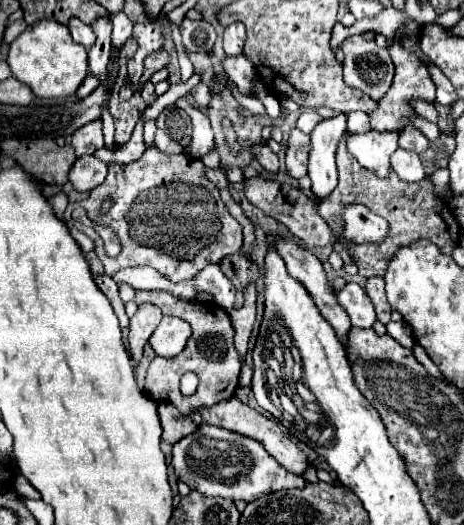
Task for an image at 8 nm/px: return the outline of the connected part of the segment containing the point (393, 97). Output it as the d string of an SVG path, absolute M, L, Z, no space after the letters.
M404 20L404 24L394 34L392 46L388 48L390 50L390 56L392 56L392 62L396 66L394 84L390 86L390 92L384 98L378 100L376 110L372 110L372 114L368 114L370 116L370 128L372 130L378 130L378 132L398 132L400 134L404 130L404 126L408 124L408 120L412 116L416 116L416 110L412 106L412 100L414 98L426 100L428 104L434 104L434 100L436 100L436 84L430 78L428 64L422 62L414 50L402 48L402 40L406 40L406 38L418 40L418 30L420 30L420 24L416 20Z

